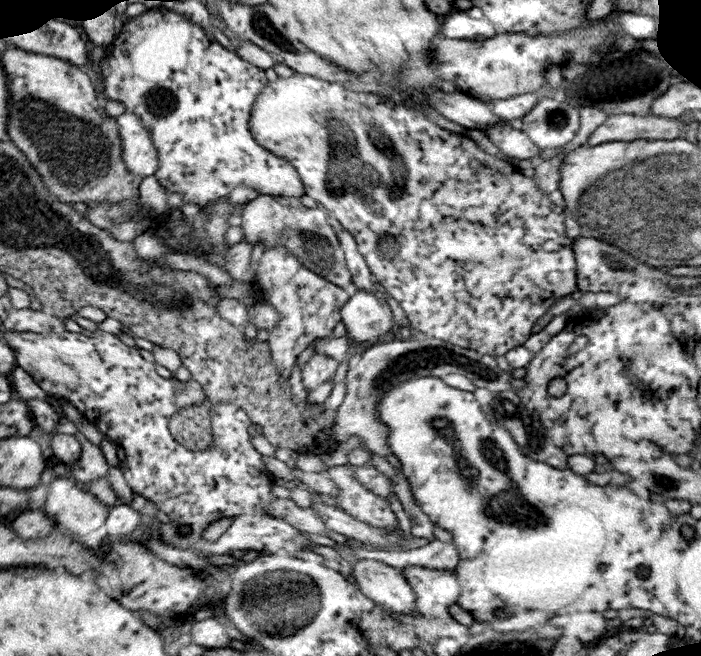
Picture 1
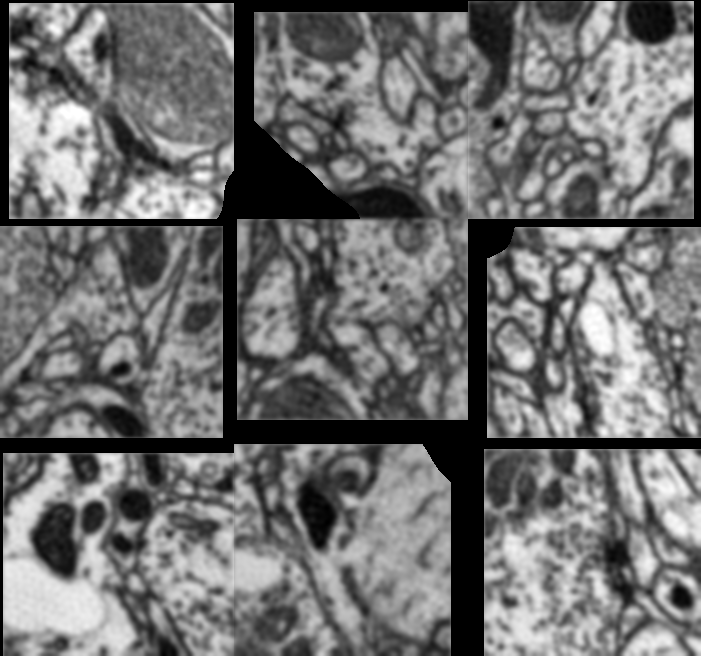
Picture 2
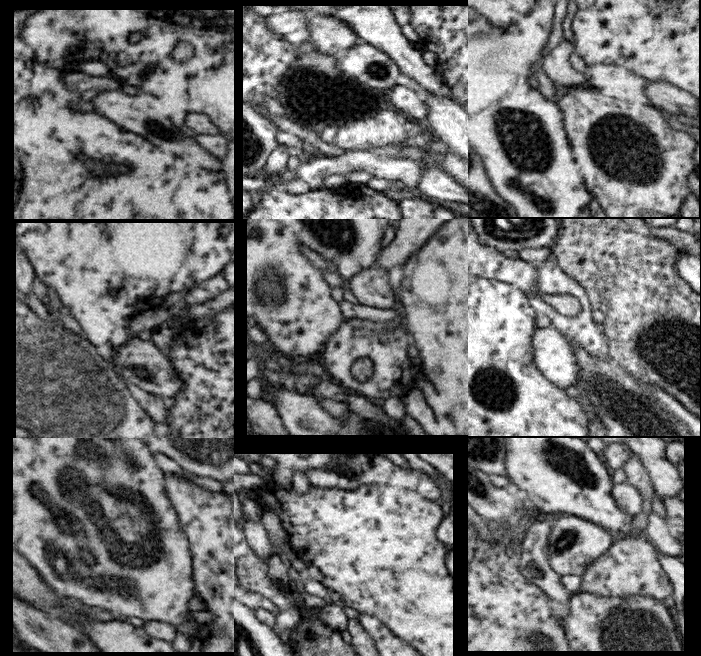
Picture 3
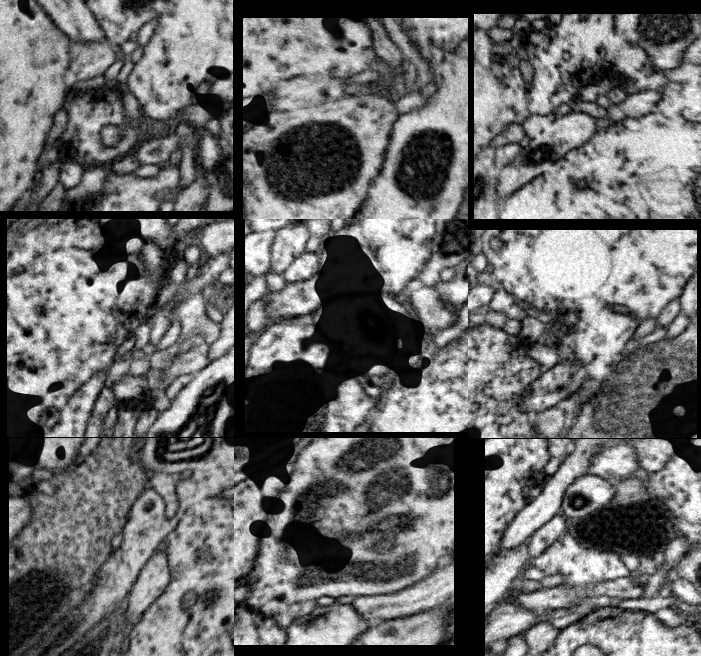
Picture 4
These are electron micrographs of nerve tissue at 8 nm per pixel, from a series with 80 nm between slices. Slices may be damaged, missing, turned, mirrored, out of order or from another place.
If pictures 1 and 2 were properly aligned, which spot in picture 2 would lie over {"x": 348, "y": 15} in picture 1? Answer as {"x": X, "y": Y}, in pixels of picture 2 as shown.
{"x": 390, "y": 584}

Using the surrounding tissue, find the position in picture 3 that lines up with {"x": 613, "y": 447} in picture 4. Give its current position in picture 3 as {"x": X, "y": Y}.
{"x": 347, "y": 17}

